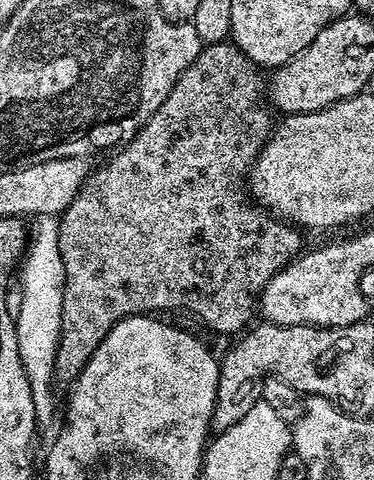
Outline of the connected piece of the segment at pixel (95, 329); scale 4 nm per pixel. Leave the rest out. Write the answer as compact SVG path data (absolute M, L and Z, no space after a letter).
M234 42L206 44L200 50L199 56L179 75L175 87L165 97L165 101L153 113L143 126L130 136L129 142L122 149L116 150L111 160L104 167L96 166L91 175L83 183L83 188L77 197L59 219L59 252L63 266L63 300L61 301L61 333L59 334L59 348L55 350L55 379L58 382L74 384L85 365L93 357L93 353L105 341L107 334L123 319L132 315L144 313L163 313L159 311L192 311L201 322L223 335L231 335L234 331L242 332L257 315L257 304L263 294L265 285L292 259L300 254L300 232L294 226L274 216L270 211L259 206L249 198L248 192L239 186L244 186L245 176L249 168L255 163L255 158L271 138L273 130L273 111L265 102L265 79L261 76L260 68L245 53L241 53Z

